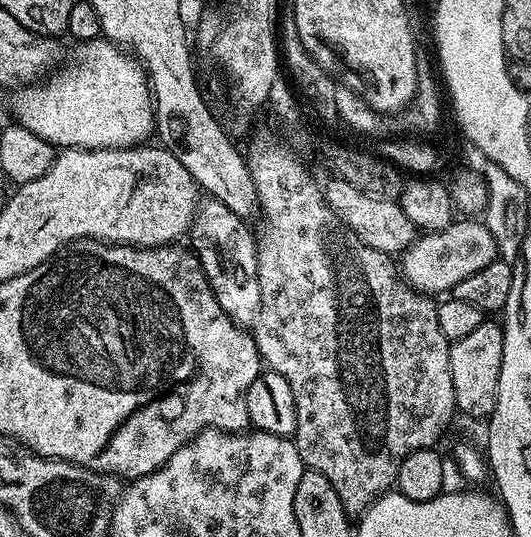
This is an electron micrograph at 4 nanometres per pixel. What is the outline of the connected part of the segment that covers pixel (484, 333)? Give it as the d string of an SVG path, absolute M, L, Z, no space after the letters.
M484 320L474 331L468 332L460 340L452 343L450 348L450 375L454 389L454 405L459 415L467 414L470 418L489 419L496 408L498 389L502 383L502 361L504 360L504 336L501 325L496 321Z

